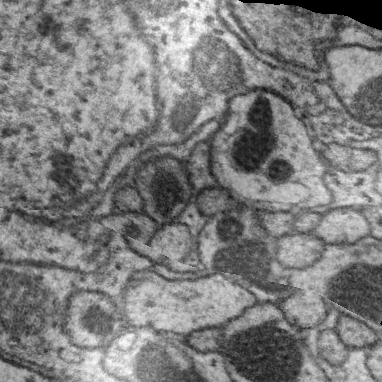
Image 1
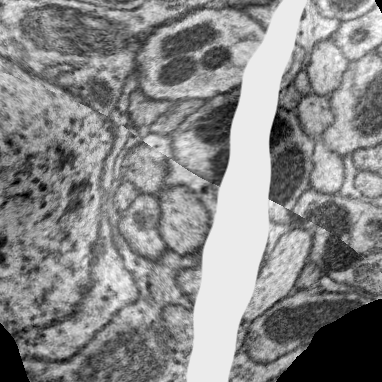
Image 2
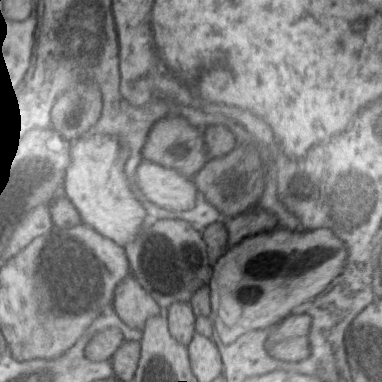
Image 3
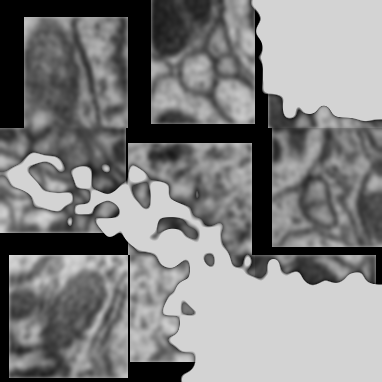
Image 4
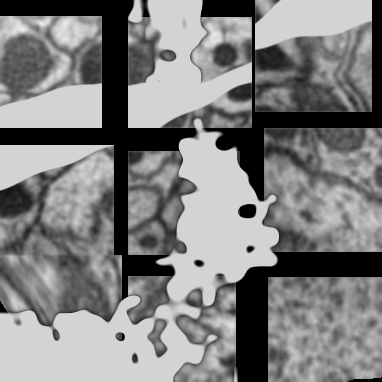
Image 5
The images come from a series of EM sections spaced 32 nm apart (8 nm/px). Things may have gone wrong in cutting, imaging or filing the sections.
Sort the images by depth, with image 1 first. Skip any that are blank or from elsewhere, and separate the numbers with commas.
1, 3, 4, 5, 2

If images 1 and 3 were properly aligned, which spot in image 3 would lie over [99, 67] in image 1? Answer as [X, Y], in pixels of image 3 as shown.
[323, 81]

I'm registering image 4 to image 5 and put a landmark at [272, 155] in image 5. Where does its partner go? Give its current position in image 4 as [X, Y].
[13, 274]

